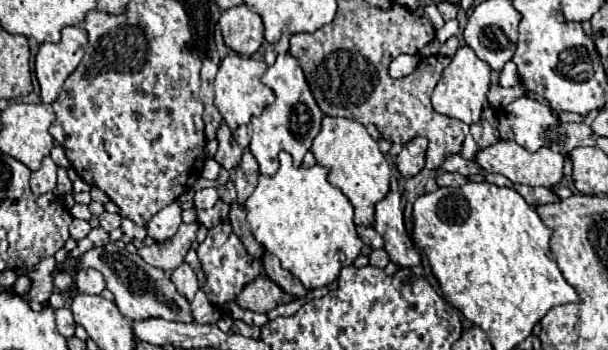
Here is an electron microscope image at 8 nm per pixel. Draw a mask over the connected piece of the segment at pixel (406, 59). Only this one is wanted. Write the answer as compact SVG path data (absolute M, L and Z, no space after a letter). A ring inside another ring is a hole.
M401 54L397 56L393 62L391 62L391 76L393 78L403 78L403 76L409 76L415 68L417 68L417 62L419 62L419 56L409 56L409 54Z

